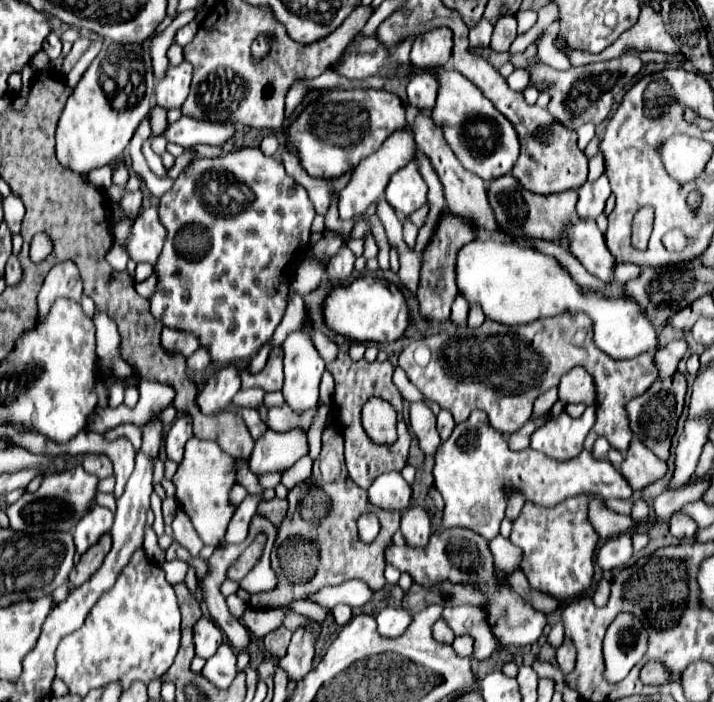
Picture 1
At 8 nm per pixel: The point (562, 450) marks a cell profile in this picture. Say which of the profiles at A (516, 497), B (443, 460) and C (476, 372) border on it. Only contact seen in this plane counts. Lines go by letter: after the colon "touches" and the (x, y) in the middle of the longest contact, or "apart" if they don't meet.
A: apart
B: touches (551, 457)
C: touches (591, 427)

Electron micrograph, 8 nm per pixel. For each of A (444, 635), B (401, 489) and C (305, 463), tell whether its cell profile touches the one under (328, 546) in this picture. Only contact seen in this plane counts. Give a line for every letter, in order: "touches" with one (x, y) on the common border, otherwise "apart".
A: apart
B: touches (379, 507)
C: touches (304, 480)

